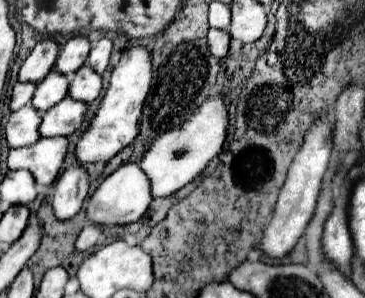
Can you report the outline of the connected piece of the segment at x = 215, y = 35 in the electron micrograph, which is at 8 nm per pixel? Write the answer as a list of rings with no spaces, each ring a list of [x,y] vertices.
[[[211,28],[209,34],[207,34],[207,44],[209,44],[209,50],[213,56],[217,58],[223,58],[227,56],[227,50],[229,50],[229,34],[225,30],[215,30]]]

